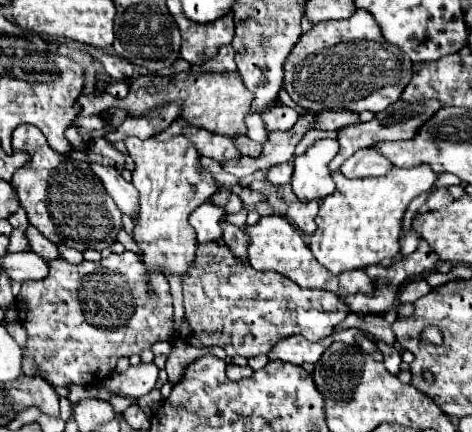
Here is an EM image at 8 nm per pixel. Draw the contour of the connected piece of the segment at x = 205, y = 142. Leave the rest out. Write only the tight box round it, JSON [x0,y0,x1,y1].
[157,118,241,164]

